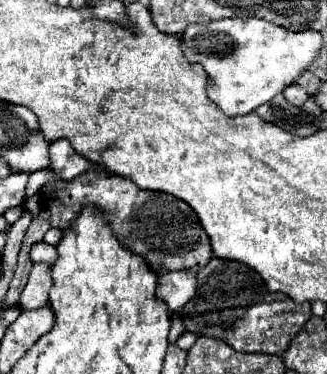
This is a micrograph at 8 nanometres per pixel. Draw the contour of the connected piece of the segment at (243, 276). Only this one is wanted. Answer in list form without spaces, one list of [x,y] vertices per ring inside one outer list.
[[[211,258],[197,274],[197,292],[181,310],[183,332],[219,338],[237,352],[283,356],[293,336],[311,318],[311,304],[295,304],[285,294],[273,294],[265,288],[263,278],[249,266],[233,260]]]

